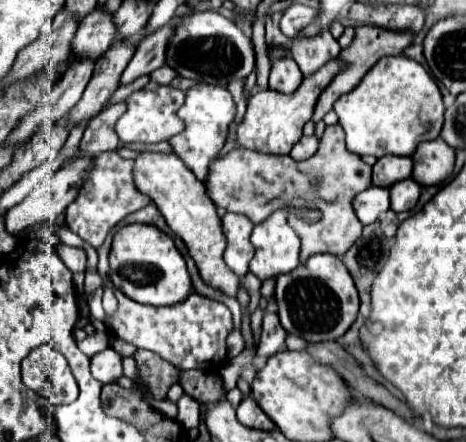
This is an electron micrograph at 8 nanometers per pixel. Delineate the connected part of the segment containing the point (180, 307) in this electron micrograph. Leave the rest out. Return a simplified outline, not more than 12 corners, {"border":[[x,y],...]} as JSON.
{"border":[[115,289],[105,325],[178,369],[227,360],[231,311],[199,293],[173,307]]}

